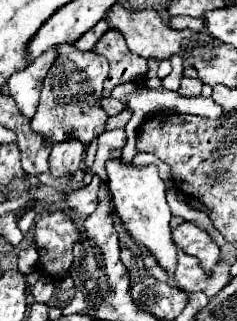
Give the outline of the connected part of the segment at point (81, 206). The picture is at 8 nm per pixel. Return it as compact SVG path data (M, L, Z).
M92 174L92 182L88 186L82 186L82 188L68 194L70 210L74 210L74 212L78 212L82 216L92 214L98 208L98 190L100 190L100 186L108 190L108 184L100 182L98 174Z

